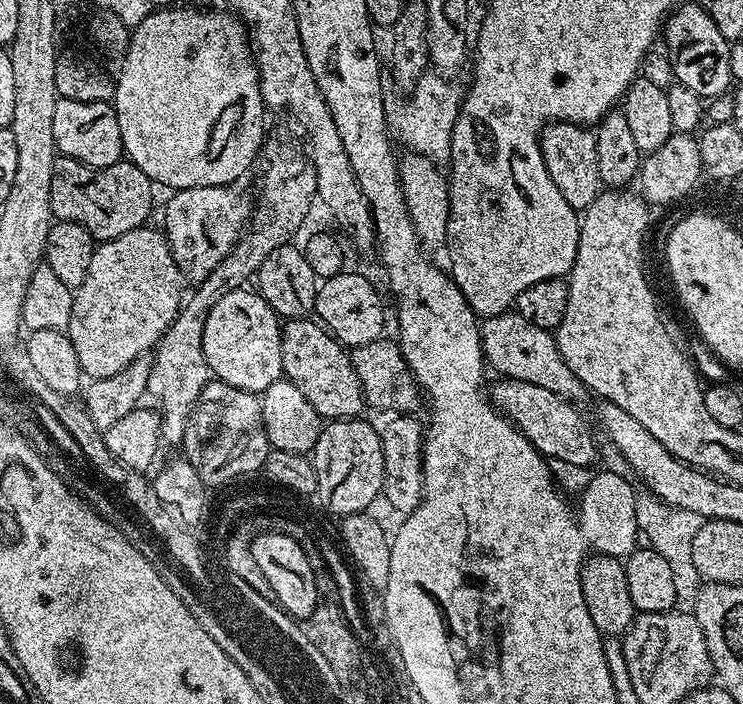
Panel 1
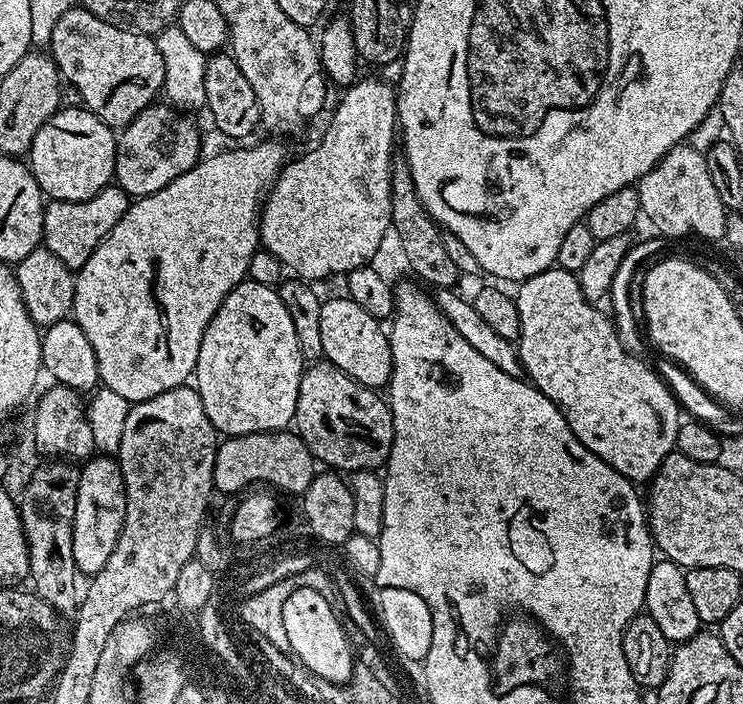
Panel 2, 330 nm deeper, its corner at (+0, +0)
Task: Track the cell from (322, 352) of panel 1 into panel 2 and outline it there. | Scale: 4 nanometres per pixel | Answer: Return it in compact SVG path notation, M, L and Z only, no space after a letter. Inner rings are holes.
M312 362L304 369L302 382L298 386L294 431L304 440L313 457L319 463L320 460L324 463L325 469L335 470L340 474L367 472L387 465L388 455L394 442L394 422L392 411L388 409L387 399L377 389L362 386L354 378L338 370L338 366L327 362Z

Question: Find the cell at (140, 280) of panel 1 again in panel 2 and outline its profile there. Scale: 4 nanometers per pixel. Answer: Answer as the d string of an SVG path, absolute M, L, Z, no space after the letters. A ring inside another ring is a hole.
M268 138L272 140L264 140L261 144L256 144L253 148L240 148L244 146L236 146L233 152L216 152L213 156L205 155L203 158L196 161L190 170L186 170L186 174L182 174L178 178L174 178L174 182L170 182L166 186L162 186L162 190L158 190L154 194L149 196L142 196L133 199L128 205L126 214L122 214L122 222L118 222L118 226L114 226L114 230L110 230L110 234L106 237L103 242L97 246L97 248L92 251L90 258L86 262L86 266L82 266L75 273L76 285L74 286L74 302L72 303L72 316L75 319L76 325L82 330L82 334L86 334L86 338L90 338L90 346L94 346L94 358L98 358L98 374L100 375L100 384L103 387L114 390L115 393L120 394L123 398L128 401L135 402L138 400L149 400L154 398L158 394L162 394L166 390L174 390L181 386L187 385L189 383L190 377L196 371L196 363L198 362L198 350L202 346L202 334L206 330L206 326L214 318L214 314L222 306L224 299L230 295L230 293L236 289L238 285L248 275L248 267L250 266L250 258L255 254L256 251L261 247L260 242L260 213L262 211L262 201L265 199L266 190L271 189L272 185L276 183L276 178L280 174L281 168L284 167L286 161L289 159L290 153L279 144L279 139Z

